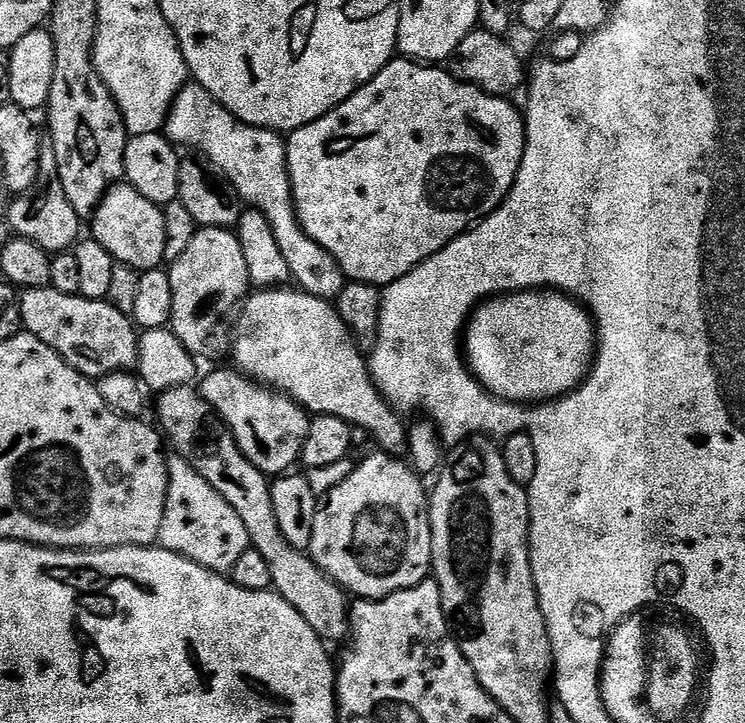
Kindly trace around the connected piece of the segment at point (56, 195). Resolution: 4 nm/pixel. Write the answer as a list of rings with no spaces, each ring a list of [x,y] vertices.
[[[50,142],[45,143],[40,150],[40,169],[38,178],[34,178],[34,186],[11,197],[7,227],[13,228],[16,231],[13,233],[19,239],[29,240],[43,252],[55,254],[69,251],[81,239],[80,224],[82,218],[74,214],[74,206],[70,206],[70,201],[66,198],[66,190],[62,190],[54,146]]]

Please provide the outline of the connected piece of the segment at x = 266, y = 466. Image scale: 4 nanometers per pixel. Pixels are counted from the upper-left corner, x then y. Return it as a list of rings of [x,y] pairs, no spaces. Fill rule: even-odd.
[[[231,367],[220,368],[217,372],[212,372],[204,381],[201,379],[198,384],[200,396],[213,408],[223,420],[225,426],[231,432],[238,450],[248,459],[259,472],[264,473],[269,478],[279,477],[287,473],[288,468],[293,463],[299,461],[302,442],[306,442],[306,434],[310,430],[310,416],[300,405],[273,389],[265,388],[264,385],[256,383],[254,380],[241,376],[239,372]]]

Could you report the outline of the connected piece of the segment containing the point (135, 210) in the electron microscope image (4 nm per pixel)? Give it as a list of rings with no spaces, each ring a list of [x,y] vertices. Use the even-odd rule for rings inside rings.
[[[127,182],[113,184],[107,194],[100,199],[100,204],[90,217],[90,223],[92,223],[91,239],[98,241],[117,264],[128,265],[138,273],[149,272],[151,268],[158,268],[164,264],[166,222],[161,205],[142,198],[142,194],[138,194],[138,190],[134,190],[131,184]]]

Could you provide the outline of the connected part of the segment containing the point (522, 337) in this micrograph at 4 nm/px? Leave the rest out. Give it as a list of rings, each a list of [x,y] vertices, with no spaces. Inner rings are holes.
[[[533,290],[531,292],[505,294],[499,298],[489,299],[487,302],[479,305],[467,321],[466,331],[462,337],[462,352],[466,357],[466,363],[472,375],[481,382],[487,382],[490,385],[492,395],[495,396],[496,399],[507,400],[509,402],[521,402],[524,404],[536,404],[539,402],[559,400],[561,396],[573,392],[575,388],[583,384],[585,376],[592,370],[592,361],[596,354],[596,341],[594,321],[591,315],[589,315],[577,301],[555,290]],[[516,376],[520,376],[520,384],[515,384]]]

